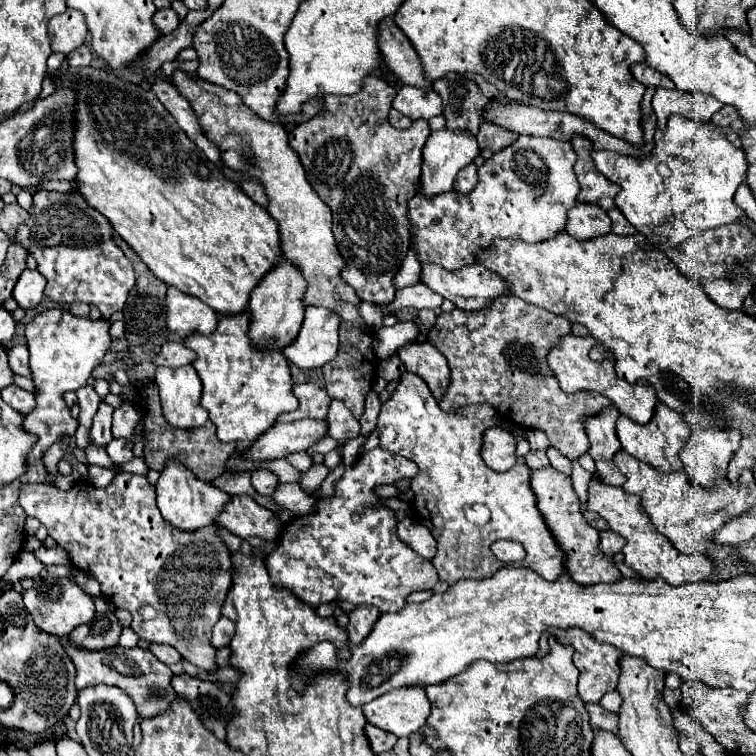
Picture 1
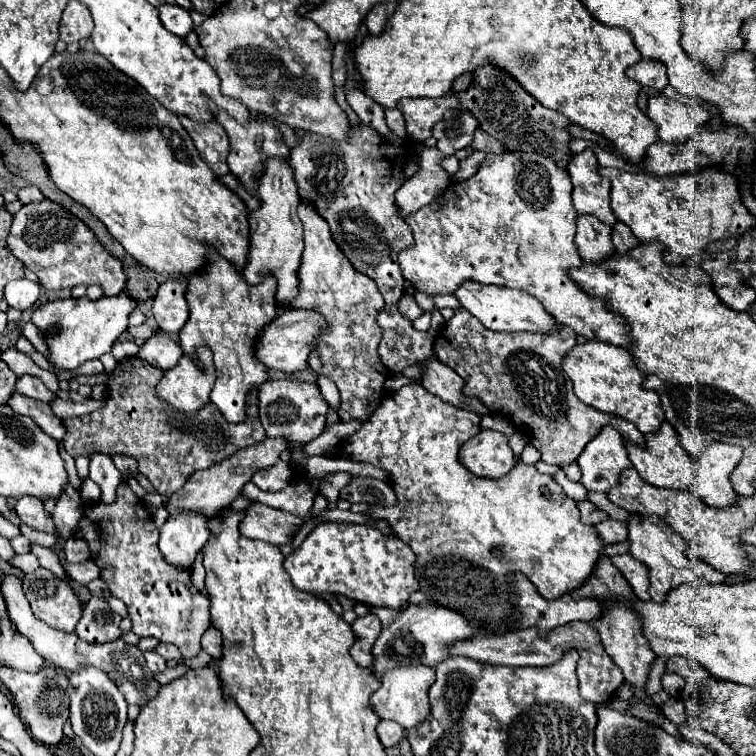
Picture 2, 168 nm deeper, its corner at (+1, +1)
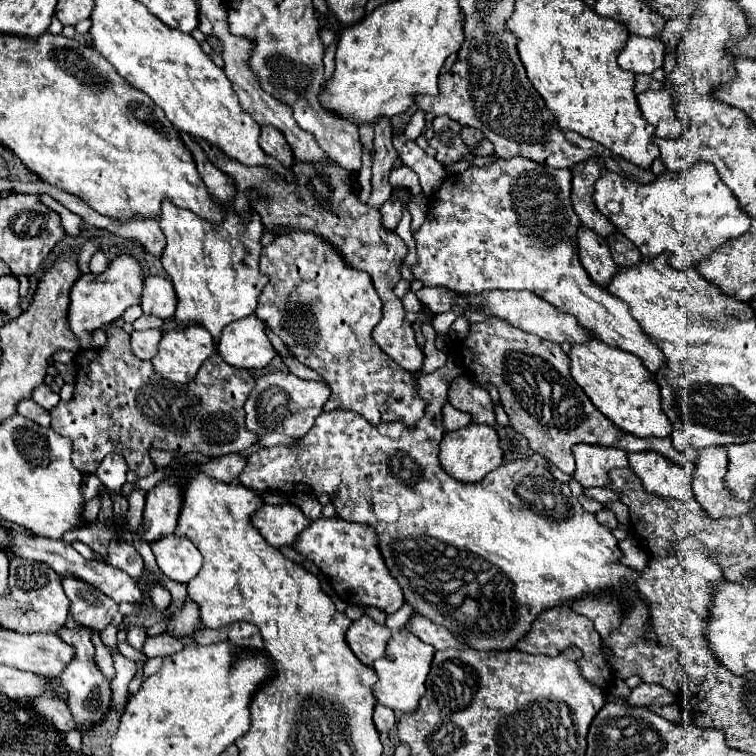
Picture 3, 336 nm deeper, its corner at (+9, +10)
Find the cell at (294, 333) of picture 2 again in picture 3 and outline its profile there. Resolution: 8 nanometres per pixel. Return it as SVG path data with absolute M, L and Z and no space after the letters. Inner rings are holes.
M255 314L223 328L217 344L219 356L233 368L265 368L277 352L265 334L265 322Z

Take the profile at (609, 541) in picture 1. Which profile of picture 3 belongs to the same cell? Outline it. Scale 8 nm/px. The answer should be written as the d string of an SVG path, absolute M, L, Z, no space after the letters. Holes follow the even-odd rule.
M603 508L603 510L599 510L597 514L597 522L599 524L603 524L603 526L607 526L607 528L617 528L617 520L615 520L615 514L609 510L609 508Z

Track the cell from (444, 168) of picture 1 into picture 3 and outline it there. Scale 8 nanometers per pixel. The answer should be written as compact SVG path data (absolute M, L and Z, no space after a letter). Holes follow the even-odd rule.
M403 190L403 192L397 196L397 200L389 200L389 202L385 202L385 204L379 208L383 228L387 228L387 230L395 230L395 228L397 228L397 224L399 224L399 220L401 220L401 204L403 204L405 198L407 198L407 190Z

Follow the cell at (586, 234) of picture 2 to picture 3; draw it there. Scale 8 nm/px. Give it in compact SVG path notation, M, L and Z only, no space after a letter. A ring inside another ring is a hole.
M583 226L579 228L577 242L579 242L581 264L587 270L587 274L591 276L591 280L599 286L607 286L609 280L613 280L613 276L619 270L611 258L607 242Z

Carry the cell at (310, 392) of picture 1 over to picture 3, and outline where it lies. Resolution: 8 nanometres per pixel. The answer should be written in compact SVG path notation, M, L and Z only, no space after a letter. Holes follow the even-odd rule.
M267 372L257 378L255 388L251 390L245 402L247 430L259 436L279 432L289 438L303 438L315 424L317 416L323 412L323 406L329 396L331 390L325 382L301 380L291 372Z

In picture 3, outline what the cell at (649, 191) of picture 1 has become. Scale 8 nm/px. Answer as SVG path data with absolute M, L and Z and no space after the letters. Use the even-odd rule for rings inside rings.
M705 162L695 164L687 174L665 172L655 182L641 186L605 170L595 184L593 198L599 212L639 248L645 260L669 252L671 268L675 270L695 266L727 240L745 234L751 226L751 218L739 208L739 202L723 184L715 166Z

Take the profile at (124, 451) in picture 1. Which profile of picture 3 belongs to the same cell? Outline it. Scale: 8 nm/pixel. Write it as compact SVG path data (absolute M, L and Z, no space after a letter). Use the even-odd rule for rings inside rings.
M109 454L105 456L105 460L99 464L95 476L115 494L119 494L125 486L125 474L127 474L127 462L123 460L123 456L119 454Z

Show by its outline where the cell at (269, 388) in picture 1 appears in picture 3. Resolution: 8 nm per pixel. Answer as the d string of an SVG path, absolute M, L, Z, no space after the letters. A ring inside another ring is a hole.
M163 200L159 226L167 238L161 262L165 272L171 276L177 294L175 320L179 324L203 324L217 342L227 324L255 312L259 294L267 284L267 276L259 270L259 238L263 234L261 216L251 210L249 222L243 222L235 210L225 206L223 222L213 226L193 212Z

